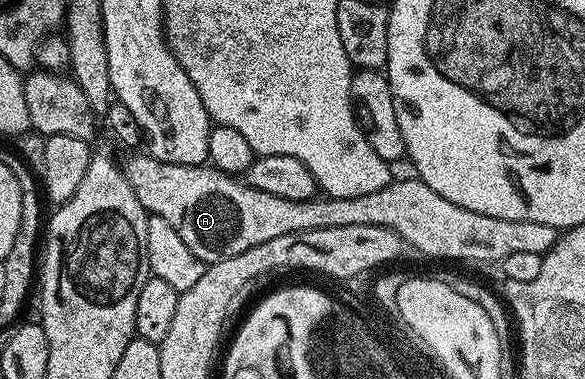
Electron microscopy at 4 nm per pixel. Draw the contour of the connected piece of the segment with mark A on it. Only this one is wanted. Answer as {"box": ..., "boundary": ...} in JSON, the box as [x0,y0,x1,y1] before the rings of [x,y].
{"box":[124,155,560,263],"boundary":[[[149,155],[125,162],[124,172],[136,199],[151,217],[165,219],[184,239],[188,251],[204,263],[213,263],[240,255],[248,247],[260,247],[279,235],[299,233],[320,227],[375,225],[388,227],[402,237],[418,253],[426,257],[443,257],[446,261],[494,261],[501,263],[508,255],[542,255],[560,236],[548,223],[528,223],[524,219],[492,219],[492,215],[476,215],[448,203],[444,195],[436,195],[428,183],[391,180],[390,184],[359,197],[315,196],[308,201],[280,199],[247,185],[245,180],[227,175],[213,167],[177,165],[157,161]]]}

